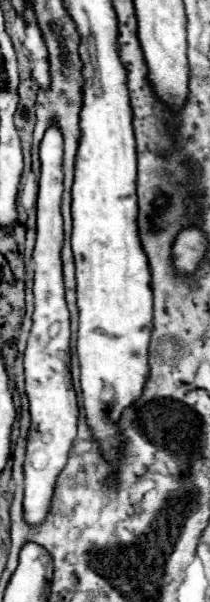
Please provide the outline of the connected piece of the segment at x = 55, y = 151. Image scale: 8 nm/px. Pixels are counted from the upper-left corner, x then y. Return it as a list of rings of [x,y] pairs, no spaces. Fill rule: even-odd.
[[[53,120],[45,130],[39,146],[41,180],[37,196],[37,242],[33,250],[35,268],[35,312],[33,328],[25,350],[25,392],[31,408],[31,428],[27,436],[25,458],[25,520],[33,526],[43,522],[51,506],[51,494],[57,474],[67,464],[73,438],[77,436],[77,394],[71,384],[71,354],[69,354],[69,310],[65,302],[61,246],[63,246],[63,218],[61,218],[61,194],[63,194],[63,134]]]

